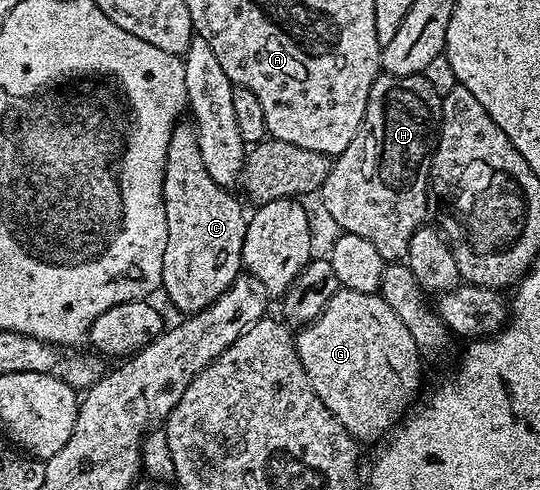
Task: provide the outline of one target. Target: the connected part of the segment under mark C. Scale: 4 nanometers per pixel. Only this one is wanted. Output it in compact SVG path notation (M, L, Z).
M176 124L171 133L163 180L163 206L169 235L165 243L161 289L167 292L168 299L180 309L180 314L190 315L212 305L241 276L243 244L249 217L246 212L243 214L243 205L231 194L230 188L213 183L209 171L205 171L205 163L201 163L201 147L197 143L194 124L183 124Z

